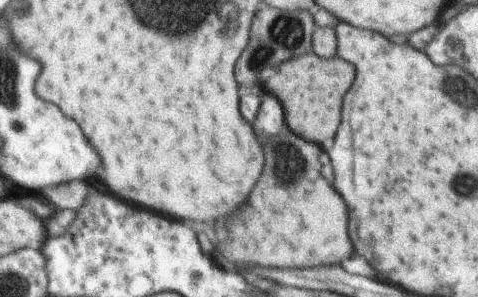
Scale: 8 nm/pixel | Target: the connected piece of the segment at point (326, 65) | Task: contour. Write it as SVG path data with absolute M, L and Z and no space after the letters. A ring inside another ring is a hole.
M308 53L282 62L274 72L259 91L272 92L283 103L291 130L309 142L318 141L320 145L334 139L342 123L342 99L356 81L357 67L340 57L326 59Z

